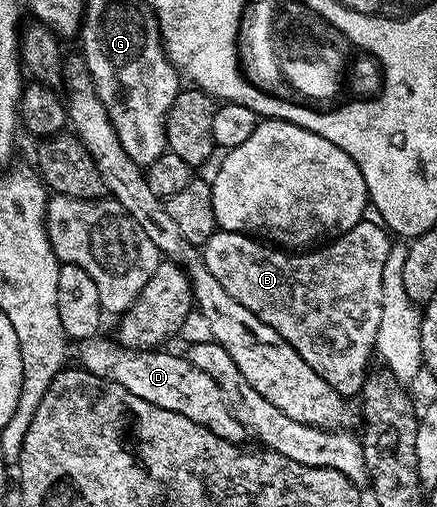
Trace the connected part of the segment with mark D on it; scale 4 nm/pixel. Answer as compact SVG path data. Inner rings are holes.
M89 339L79 346L79 364L87 373L126 387L130 395L138 395L138 399L146 399L146 403L166 407L166 411L178 411L178 415L186 415L186 419L206 427L222 439L243 442L243 437L246 437L244 425L238 423L232 410L222 400L220 388L210 379L210 375L206 375L206 371L190 364L187 356L175 357L172 353L160 353L164 351L126 349L115 340L100 340Z

